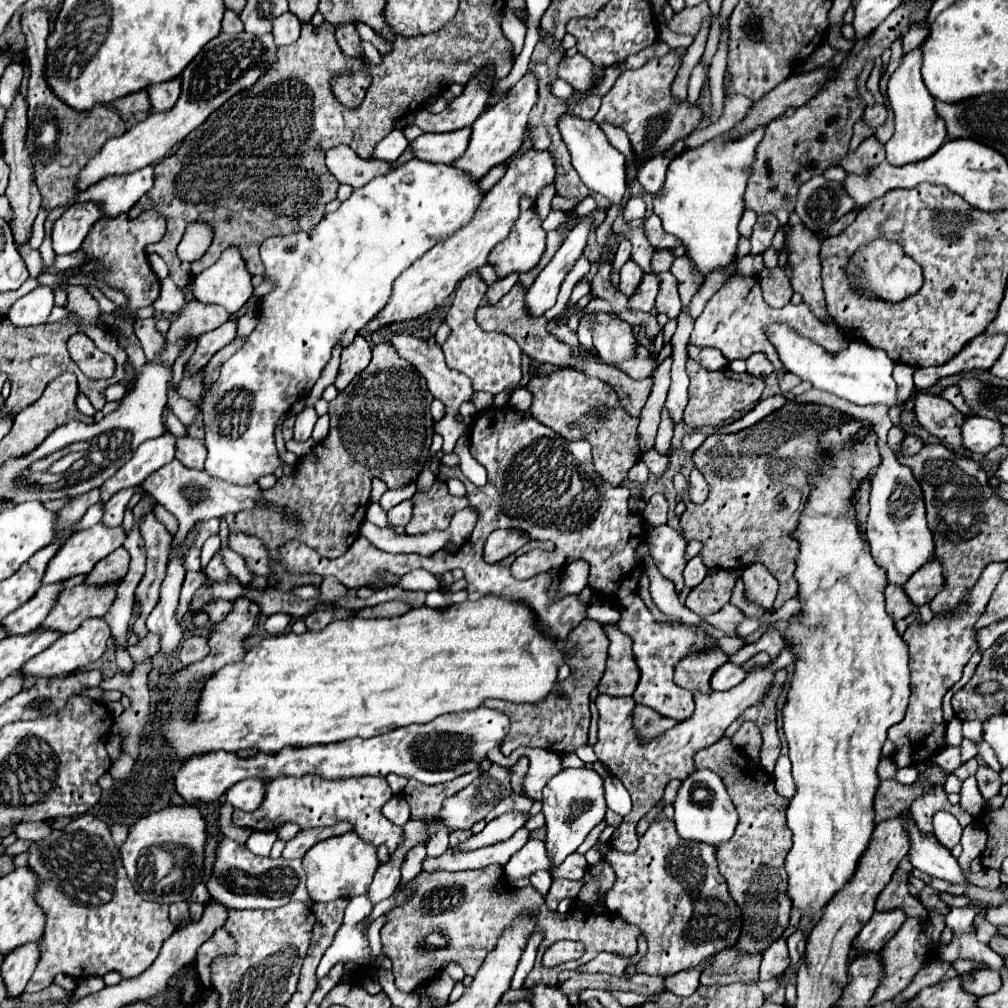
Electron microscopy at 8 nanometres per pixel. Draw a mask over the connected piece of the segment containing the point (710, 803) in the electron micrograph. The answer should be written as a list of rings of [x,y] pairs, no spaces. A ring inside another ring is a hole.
[[[694,770],[688,778],[682,780],[674,800],[674,824],[678,836],[684,840],[718,846],[720,842],[732,838],[738,824],[738,814],[722,780],[712,770]]]

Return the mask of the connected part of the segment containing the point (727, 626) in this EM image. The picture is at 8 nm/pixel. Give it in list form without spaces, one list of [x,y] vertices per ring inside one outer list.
[[[724,606],[724,608],[720,608],[720,612],[704,618],[704,622],[714,626],[714,628],[718,628],[718,630],[722,630],[722,632],[726,632],[728,636],[736,636],[736,624],[742,618],[744,618],[744,614],[738,608]]]

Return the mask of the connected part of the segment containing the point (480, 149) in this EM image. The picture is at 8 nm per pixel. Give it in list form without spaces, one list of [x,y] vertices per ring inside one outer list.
[[[528,72],[520,78],[518,84],[512,86],[510,94],[502,102],[486,108],[478,116],[478,120],[472,124],[472,136],[468,142],[468,150],[456,162],[452,162],[452,166],[456,166],[458,170],[464,170],[472,178],[472,182],[478,182],[480,178],[484,178],[488,174],[490,168],[510,160],[520,150],[520,146],[526,138],[528,112],[532,110],[536,100],[538,100],[538,84],[536,84],[534,74]]]

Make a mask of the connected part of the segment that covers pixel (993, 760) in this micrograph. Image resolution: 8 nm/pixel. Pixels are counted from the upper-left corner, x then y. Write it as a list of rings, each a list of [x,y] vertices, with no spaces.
[[[984,740],[978,744],[978,750],[980,750],[980,758],[982,758],[982,760],[992,768],[992,770],[1002,772],[1002,766],[1000,766],[1000,762],[998,762],[998,758],[996,758],[994,750],[992,750]]]

